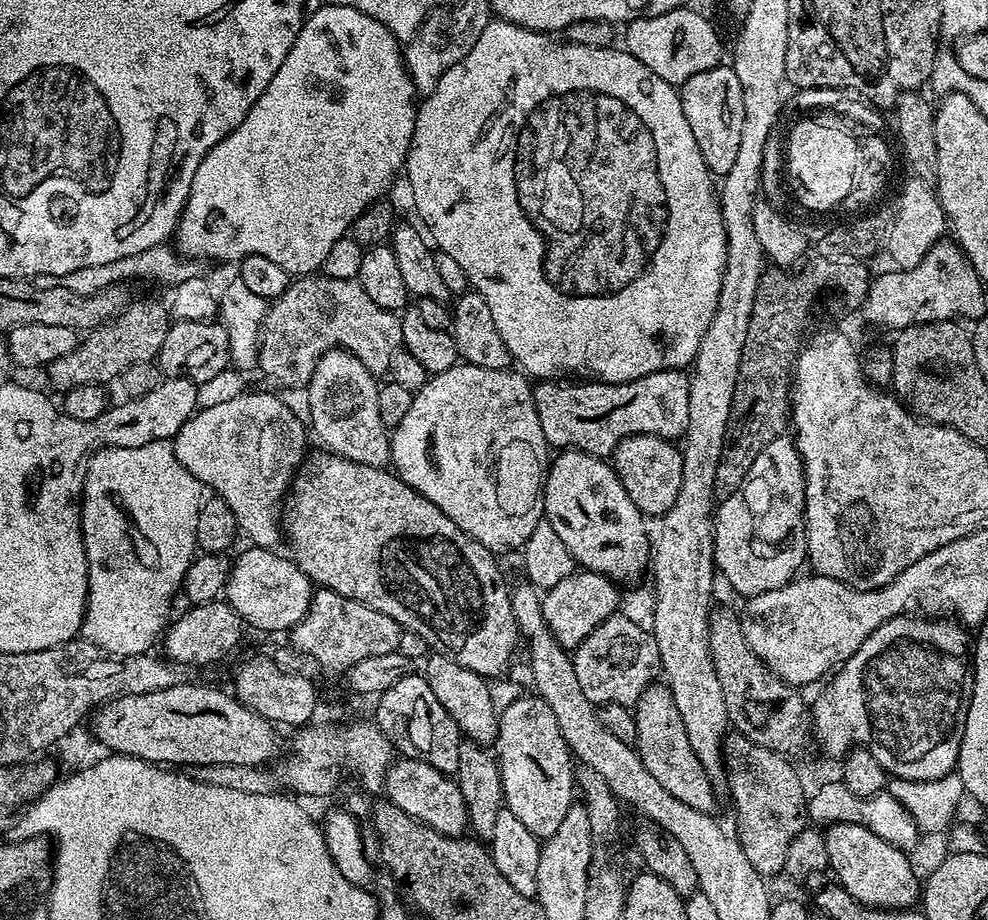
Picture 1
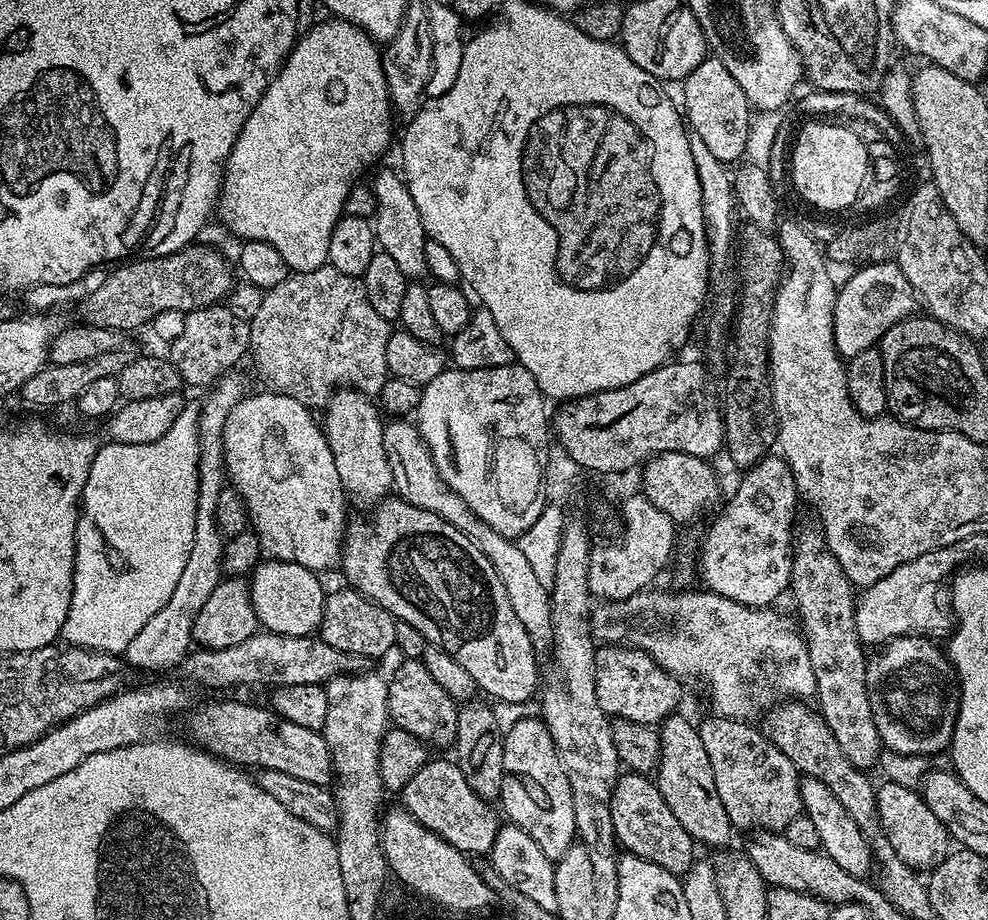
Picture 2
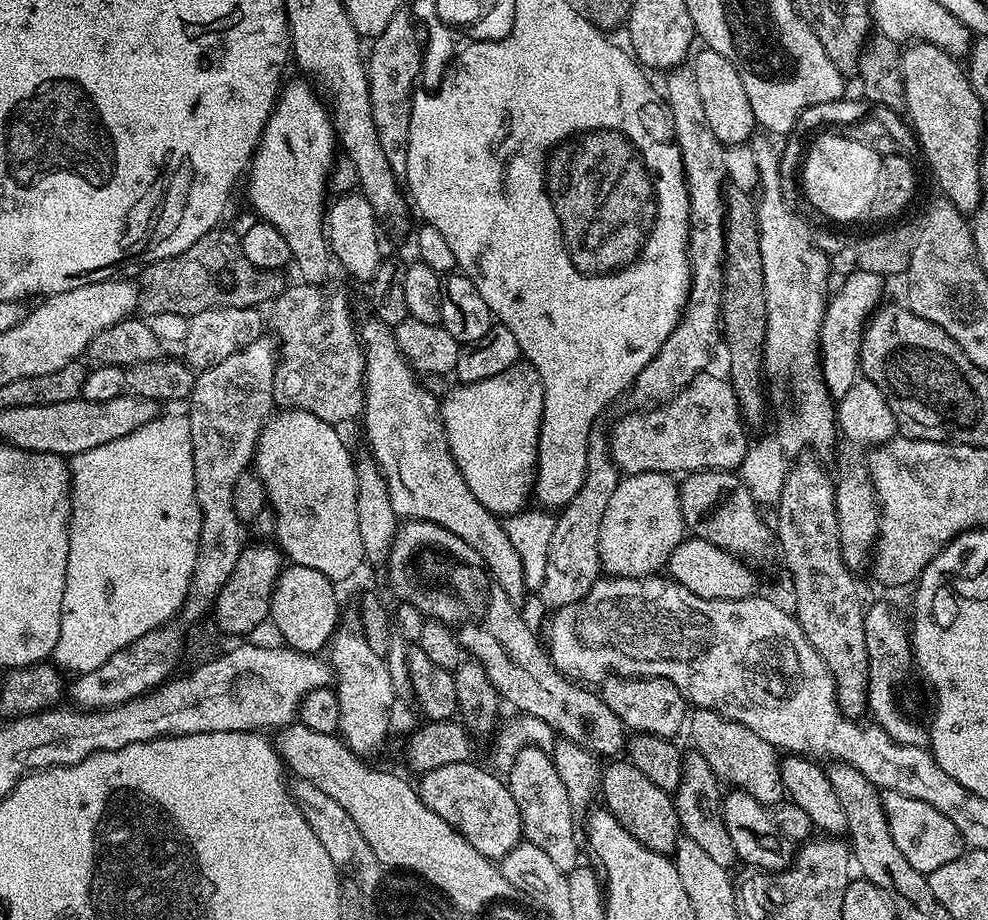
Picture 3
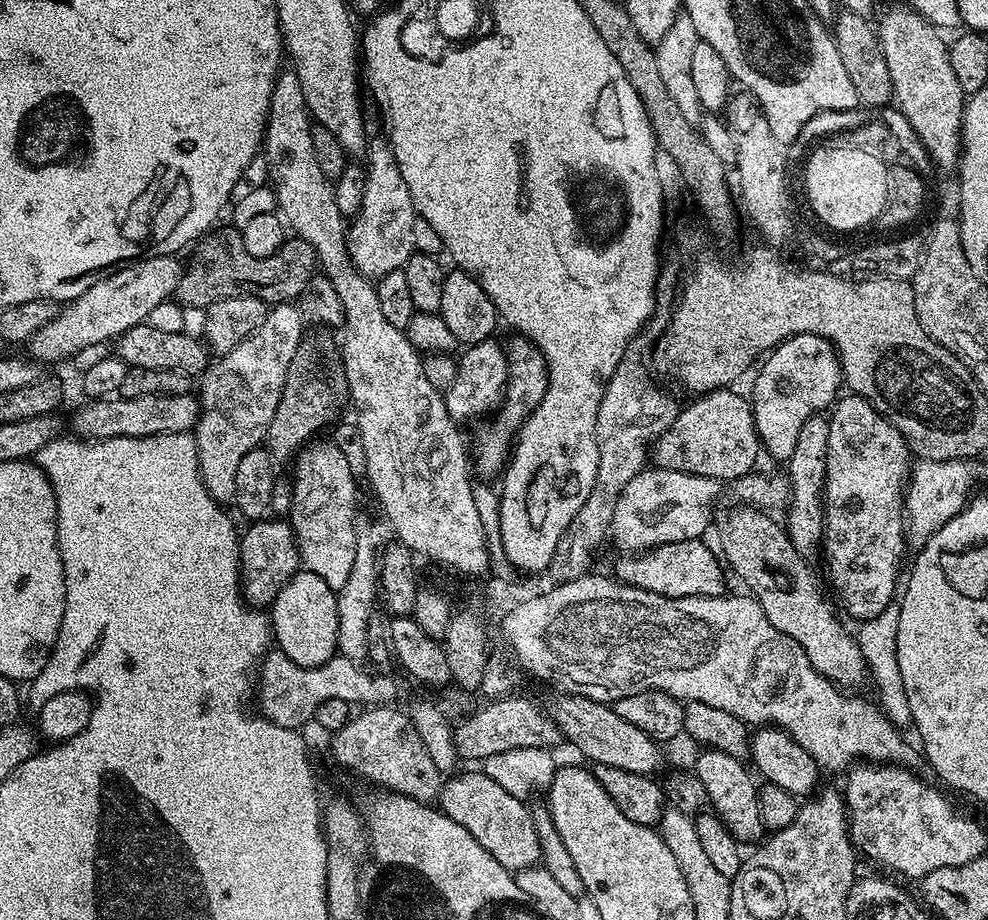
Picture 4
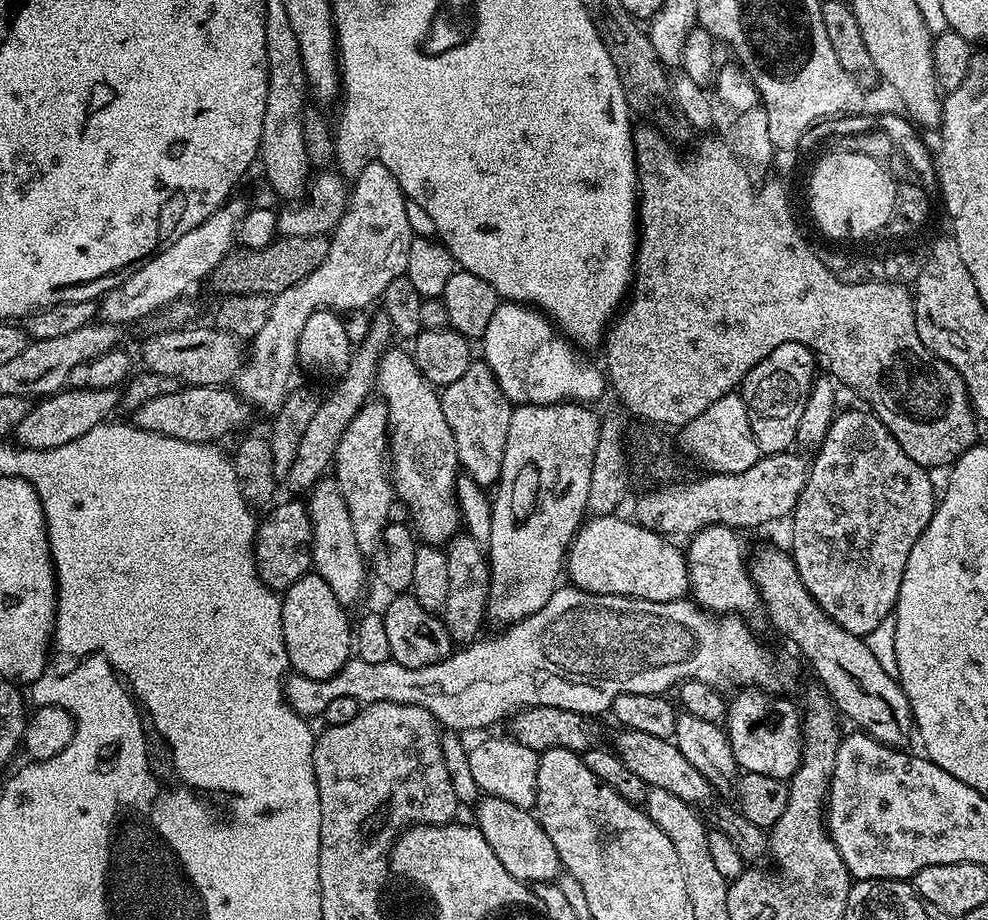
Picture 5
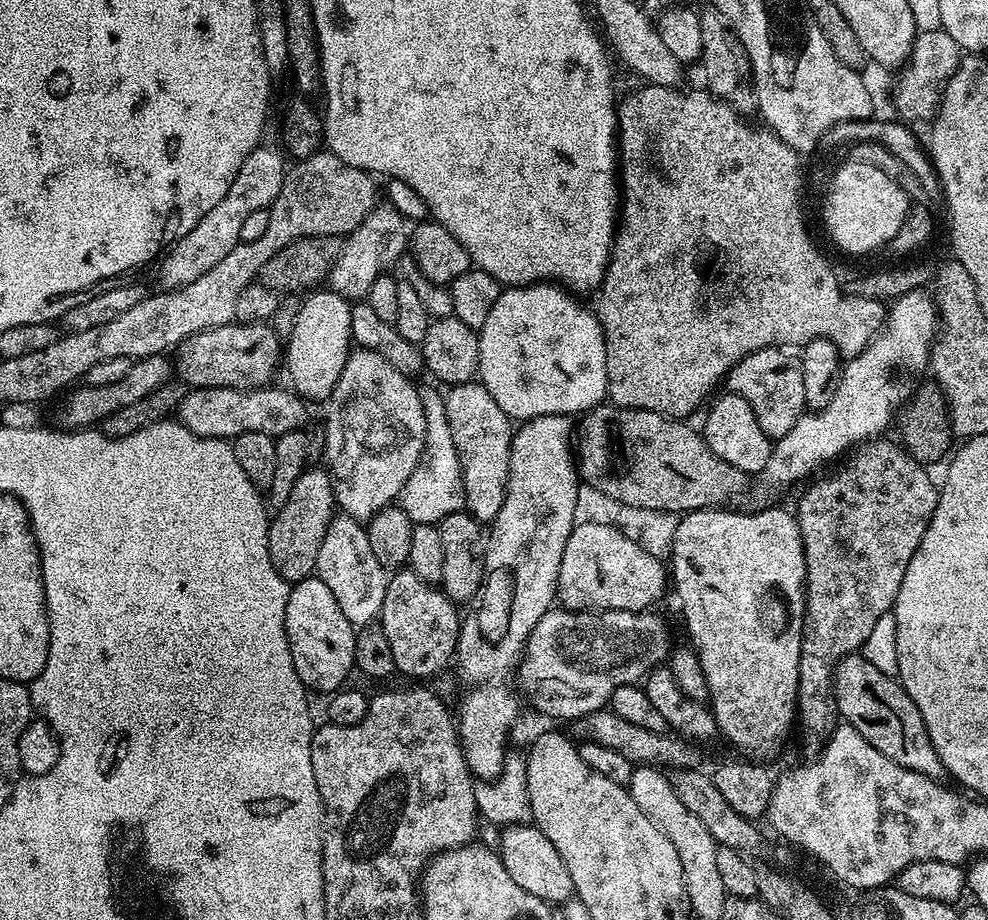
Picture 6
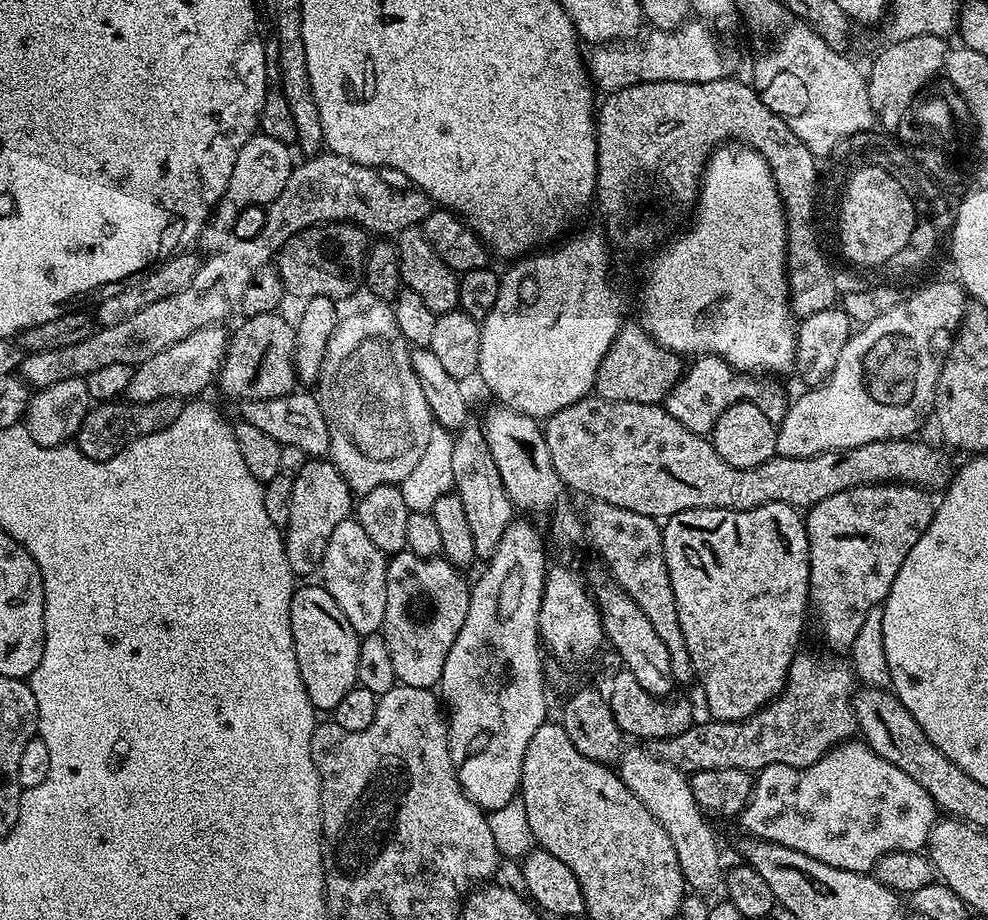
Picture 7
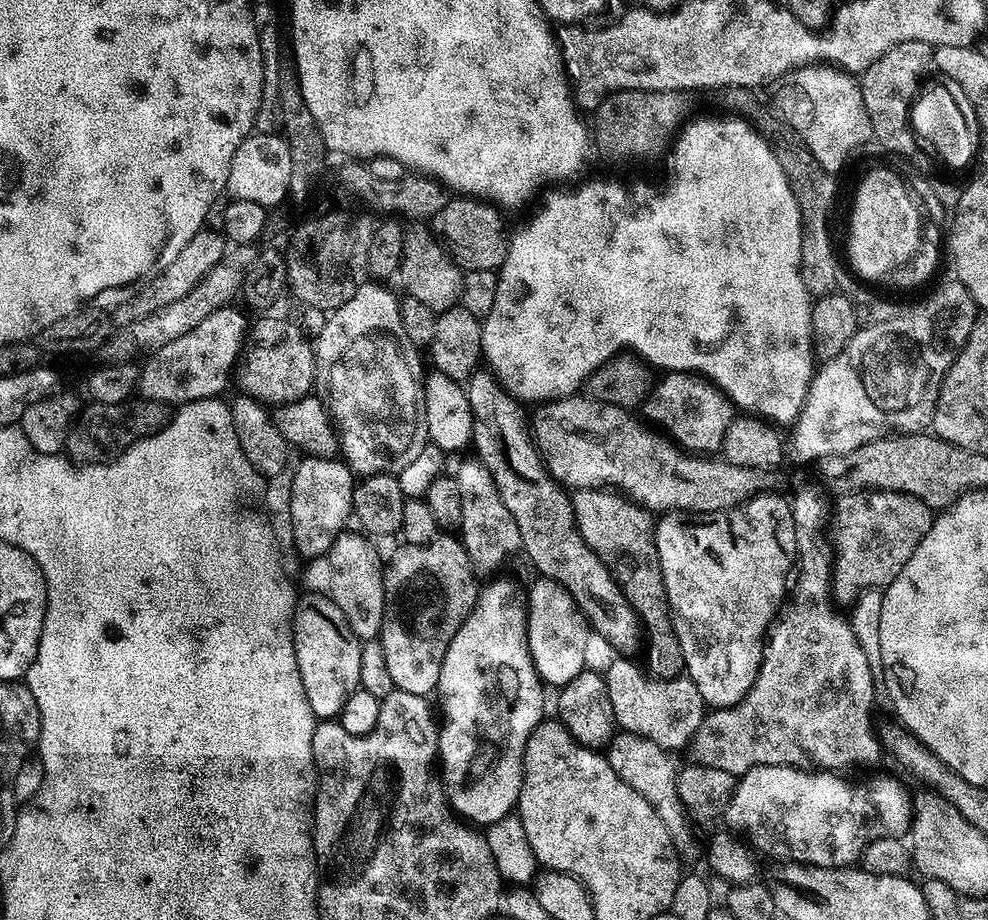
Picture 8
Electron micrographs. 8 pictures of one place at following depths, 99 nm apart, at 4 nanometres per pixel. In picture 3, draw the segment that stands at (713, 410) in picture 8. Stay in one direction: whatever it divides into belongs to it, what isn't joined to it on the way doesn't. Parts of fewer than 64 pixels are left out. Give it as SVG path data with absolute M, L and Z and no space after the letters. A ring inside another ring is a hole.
M850 273L831 293L828 306L824 309L824 321L820 331L820 362L824 385L828 387L833 398L844 396L846 390L850 390L850 386L854 386L861 375L860 351L864 341L864 329L885 299L884 284L885 277L878 273Z

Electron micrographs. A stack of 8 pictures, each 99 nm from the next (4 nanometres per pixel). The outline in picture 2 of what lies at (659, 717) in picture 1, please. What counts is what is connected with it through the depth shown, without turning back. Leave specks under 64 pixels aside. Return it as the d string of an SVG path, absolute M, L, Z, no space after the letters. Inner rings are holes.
M670 715L659 725L660 766L655 782L666 806L670 806L674 818L682 822L686 834L690 834L697 845L724 848L731 842L734 829L726 814L726 806L722 806L722 798L718 798L714 770L710 770L710 757L702 747L699 727L680 715Z

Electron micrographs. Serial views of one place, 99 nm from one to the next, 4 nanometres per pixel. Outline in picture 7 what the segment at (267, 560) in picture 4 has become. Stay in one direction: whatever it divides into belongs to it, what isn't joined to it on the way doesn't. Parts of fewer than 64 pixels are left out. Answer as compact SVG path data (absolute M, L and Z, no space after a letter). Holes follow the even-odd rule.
M305 459L302 470L298 470L298 478L292 480L290 518L288 527L282 532L286 562L290 562L293 574L297 577L308 576L319 569L326 554L326 542L330 542L330 534L334 534L338 522L349 519L353 508L354 493L331 459Z

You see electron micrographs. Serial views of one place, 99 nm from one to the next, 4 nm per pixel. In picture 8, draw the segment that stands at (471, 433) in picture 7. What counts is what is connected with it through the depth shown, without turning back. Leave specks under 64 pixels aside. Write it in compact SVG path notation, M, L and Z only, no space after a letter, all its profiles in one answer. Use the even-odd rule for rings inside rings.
M471 459L462 461L454 471L462 498L462 518L458 527L458 539L464 545L477 577L492 578L515 552L521 551L520 535L510 510L506 510L506 502L502 502L498 494L498 486L494 486L494 478L490 470L486 470L486 466L481 464L479 459Z

